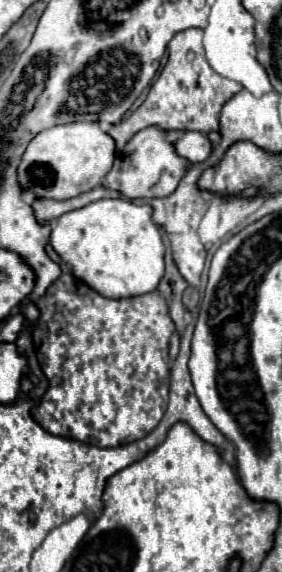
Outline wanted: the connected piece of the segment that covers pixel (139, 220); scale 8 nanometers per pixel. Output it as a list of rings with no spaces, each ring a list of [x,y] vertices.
[[[100,199],[80,207],[78,211],[70,211],[56,219],[50,245],[54,251],[72,267],[72,273],[84,281],[90,289],[106,295],[108,299],[128,299],[134,295],[146,295],[158,289],[158,283],[164,277],[164,243],[160,237],[158,227],[152,221],[152,207],[150,205],[134,205],[132,201],[124,199]]]

